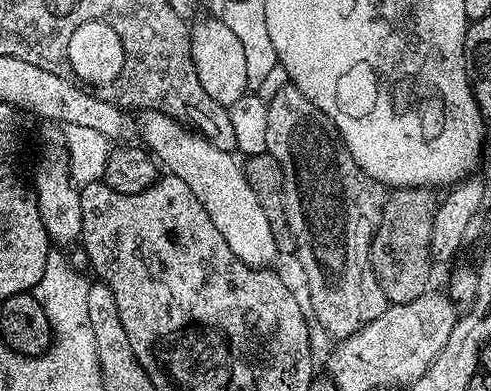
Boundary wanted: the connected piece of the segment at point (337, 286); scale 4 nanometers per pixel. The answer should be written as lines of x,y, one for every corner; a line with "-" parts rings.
288,82
287,84
282,86
282,89
279,90
277,94
268,103
268,108
266,110
267,118
269,119
269,125
267,126
267,134
269,137
266,139
266,152
270,152
271,155
275,158
275,162
279,162
279,166
283,170
283,186
285,187
285,209
287,210
287,218
289,219
289,225
291,226
291,234
295,234
295,246
297,247
297,251
295,253
295,260
298,260
301,263
301,268
305,271
305,284
309,287
309,304
308,307
311,309
313,307
313,312
317,315
317,320
319,323
322,324
323,327
326,328
327,331
330,332
331,335
335,336
334,338
344,338
346,336
351,336
359,331
365,324
371,322
375,318
379,318
381,314
383,314
385,308
387,307
387,301
385,299
385,295
383,294
383,290
379,286
379,282
375,278
375,270
371,270
371,262
369,261
369,251
371,250
371,242
373,241
373,236
377,233
377,227
379,226
379,218
383,214
383,206
385,205
385,197
387,195
387,188
386,185
381,184
375,178
371,178
367,175
367,173
362,170
362,168
355,162
355,158
351,158
351,154
347,150
347,146
341,140
341,135
337,133
337,128
334,124
329,121
322,112
320,112
317,107
307,97
305,97
302,92
296,88
293,83

